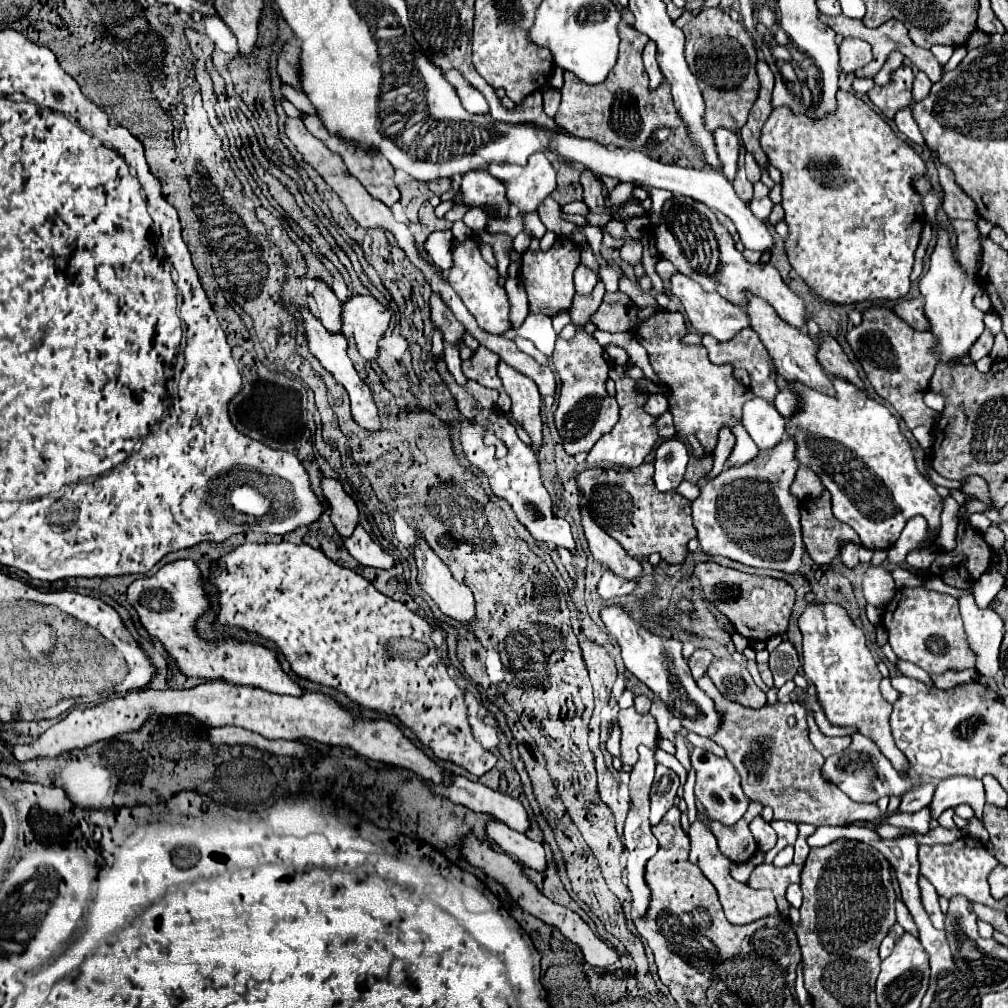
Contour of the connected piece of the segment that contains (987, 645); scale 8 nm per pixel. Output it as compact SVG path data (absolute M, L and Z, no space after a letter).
M961 595L957 601L965 625L965 639L975 655L975 669L981 677L995 677L999 671L999 645L1005 623L995 611L979 609L971 595Z

